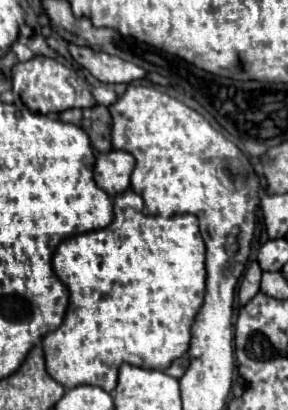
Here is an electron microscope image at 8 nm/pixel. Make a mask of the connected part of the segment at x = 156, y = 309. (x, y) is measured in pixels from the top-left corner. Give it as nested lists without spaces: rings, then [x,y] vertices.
[[[126,189],[124,193],[114,197],[114,219],[108,227],[98,229],[98,231],[90,231],[90,233],[82,233],[76,235],[72,239],[62,241],[62,245],[56,249],[54,259],[52,259],[52,267],[56,277],[68,287],[70,291],[70,303],[64,315],[62,325],[56,331],[50,331],[44,339],[42,339],[42,347],[44,347],[44,357],[46,357],[46,369],[48,373],[64,387],[76,387],[76,385],[96,385],[102,387],[104,391],[112,391],[116,387],[116,379],[118,379],[118,365],[120,363],[130,363],[142,369],[168,369],[168,365],[182,357],[188,351],[188,343],[190,343],[190,327],[192,321],[196,317],[196,311],[202,305],[204,299],[204,277],[206,277],[206,269],[204,269],[204,241],[198,229],[198,219],[196,215],[172,215],[172,217],[162,217],[162,215],[144,215],[140,211],[140,195],[136,195],[132,189]]]

